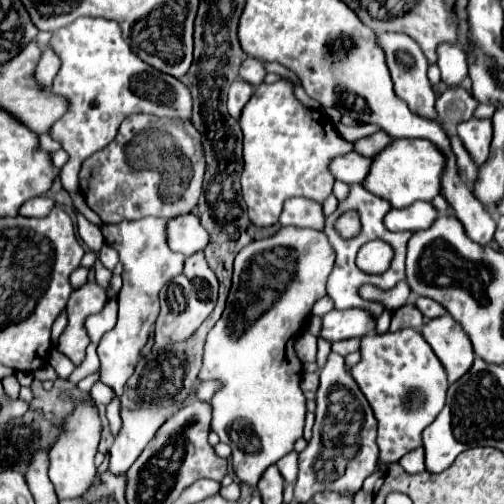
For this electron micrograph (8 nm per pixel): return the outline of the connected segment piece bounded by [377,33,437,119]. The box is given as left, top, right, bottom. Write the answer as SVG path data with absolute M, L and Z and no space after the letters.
M379 33L377 35L377 45L385 53L385 61L391 73L391 79L395 83L395 93L401 97L413 113L425 115L429 119L437 119L435 113L435 93L431 89L431 83L427 79L427 59L421 51L421 47L405 33Z

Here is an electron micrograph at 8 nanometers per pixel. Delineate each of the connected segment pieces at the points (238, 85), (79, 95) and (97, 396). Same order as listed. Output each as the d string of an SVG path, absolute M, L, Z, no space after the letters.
M235 81L231 87L229 87L229 99L227 99L227 109L229 109L229 115L233 119L239 119L241 115L241 109L245 107L245 103L251 99L251 85L247 85L245 81Z
M79 17L71 25L53 33L49 49L61 59L61 69L51 89L67 101L67 113L59 117L49 131L69 155L59 171L61 185L67 191L79 193L81 163L111 143L127 115L149 113L167 119L191 119L193 101L189 87L181 79L151 69L151 65L139 61L139 57L131 53L127 41L123 41L115 21Z
M95 383L93 385L93 389L91 389L91 397L97 401L97 403L103 403L103 405L109 405L111 401L113 401L113 391L107 387L107 385L103 385L103 383Z

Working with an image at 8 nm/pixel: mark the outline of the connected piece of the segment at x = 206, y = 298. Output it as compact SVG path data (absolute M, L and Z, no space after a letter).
M193 253L185 259L183 273L171 279L163 289L161 289L161 313L155 323L155 349L165 347L167 343L175 341L185 341L203 321L205 317L213 311L217 303L217 289L219 281L215 273L209 269L203 253Z

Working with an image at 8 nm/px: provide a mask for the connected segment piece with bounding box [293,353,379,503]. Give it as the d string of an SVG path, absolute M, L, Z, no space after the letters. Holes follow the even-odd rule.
M331 353L325 367L321 369L321 381L317 389L317 411L315 411L315 427L313 427L313 439L309 441L307 449L299 455L299 479L295 483L293 499L299 503L309 503L311 497L325 489L335 489L339 493L357 493L363 485L363 481L375 471L379 449L375 443L377 437L377 419L373 417L373 411L357 387L355 379L351 377L349 369L345 367L345 357ZM345 447L351 451L347 457L343 453L341 461L345 461L343 469L337 471L337 475L323 473L323 469L315 467L315 463L321 459L321 455L333 455L333 449L345 451Z

